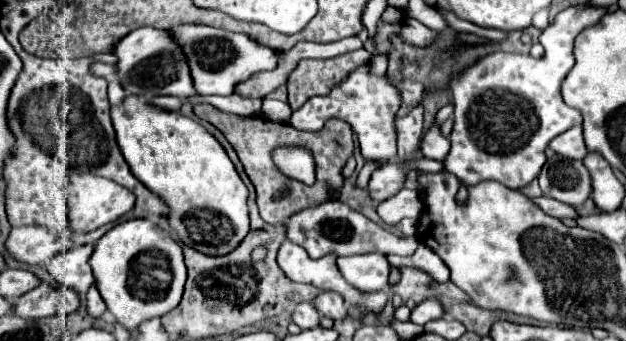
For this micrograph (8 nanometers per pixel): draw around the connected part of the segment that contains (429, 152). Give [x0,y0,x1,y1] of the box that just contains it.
[419,125,449,161]

